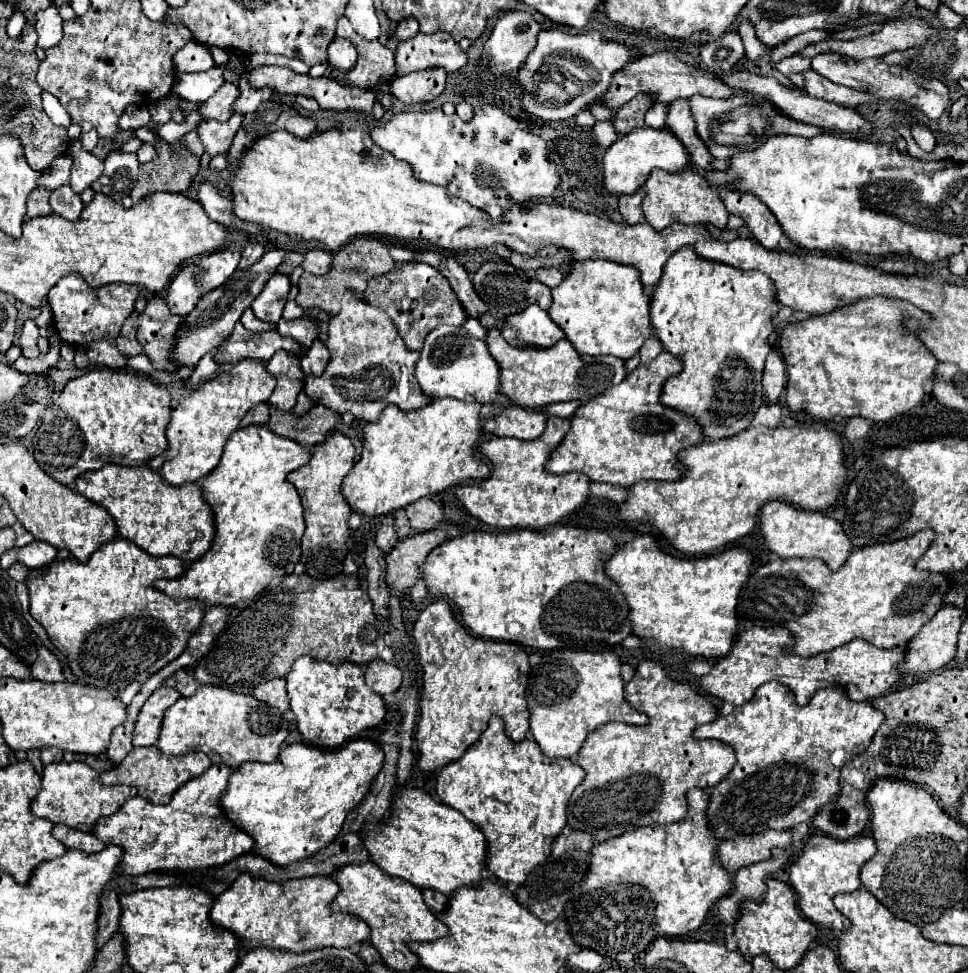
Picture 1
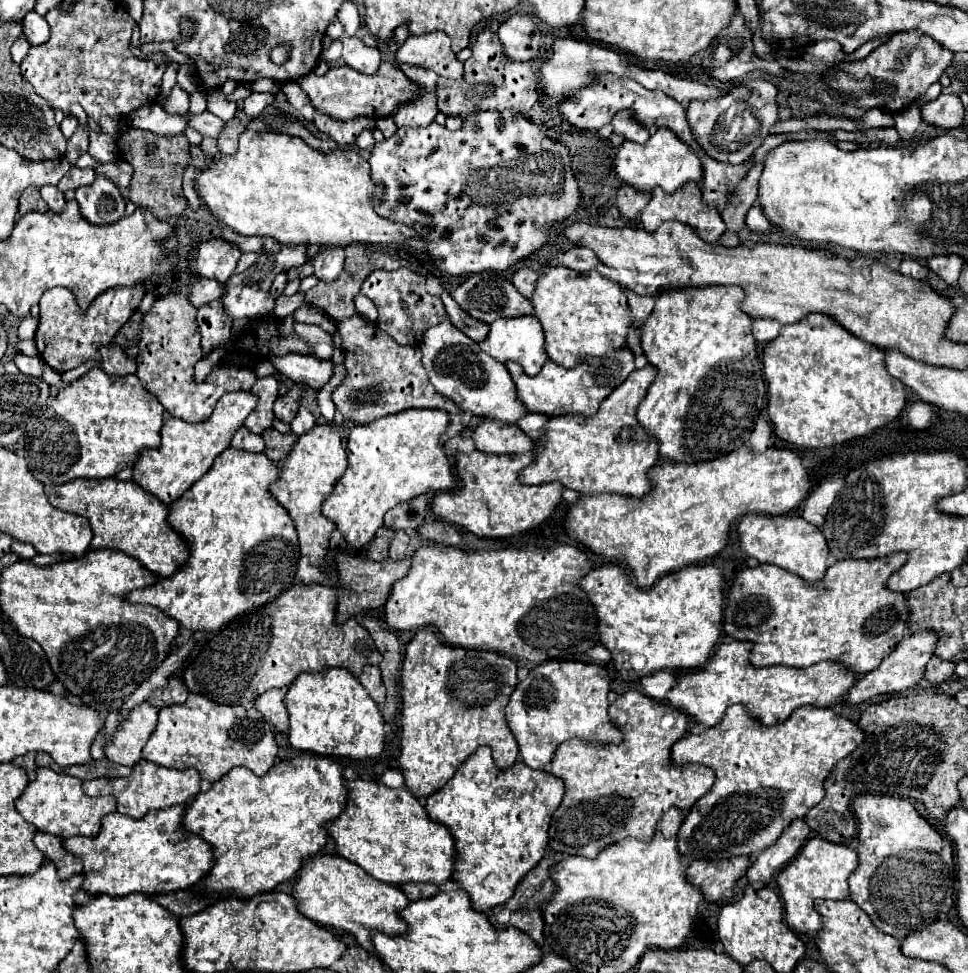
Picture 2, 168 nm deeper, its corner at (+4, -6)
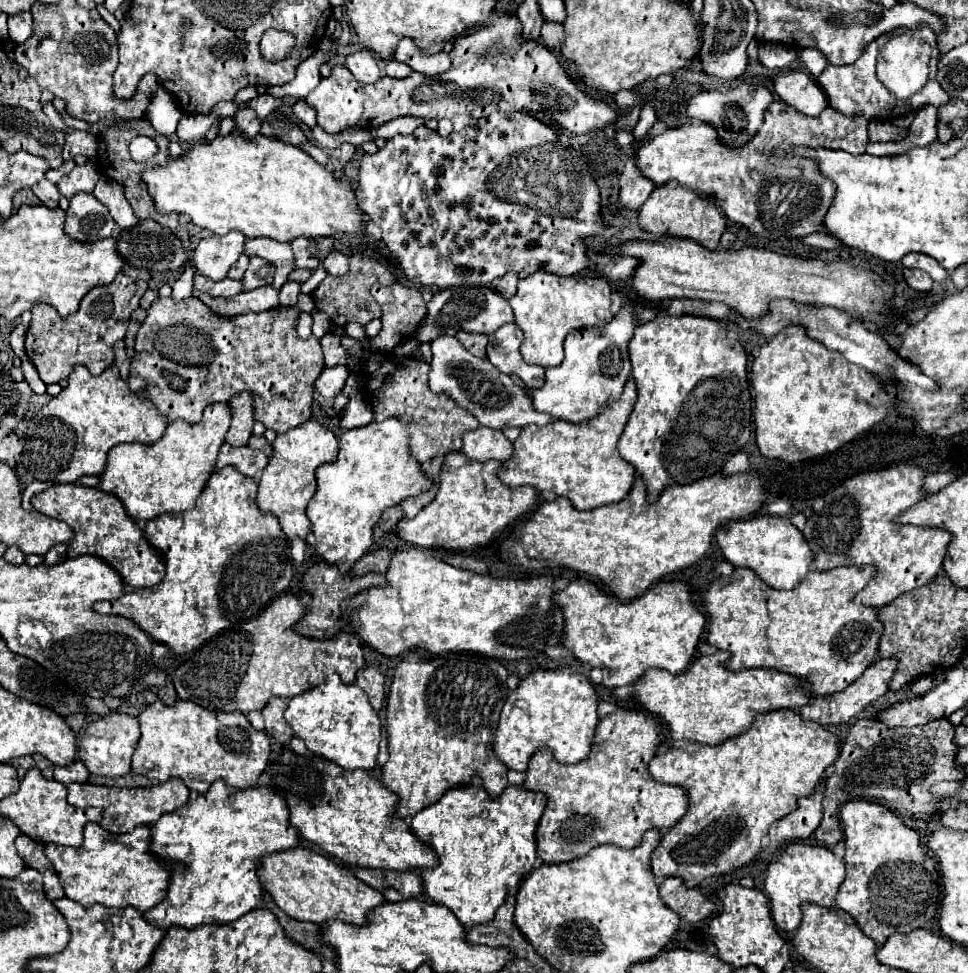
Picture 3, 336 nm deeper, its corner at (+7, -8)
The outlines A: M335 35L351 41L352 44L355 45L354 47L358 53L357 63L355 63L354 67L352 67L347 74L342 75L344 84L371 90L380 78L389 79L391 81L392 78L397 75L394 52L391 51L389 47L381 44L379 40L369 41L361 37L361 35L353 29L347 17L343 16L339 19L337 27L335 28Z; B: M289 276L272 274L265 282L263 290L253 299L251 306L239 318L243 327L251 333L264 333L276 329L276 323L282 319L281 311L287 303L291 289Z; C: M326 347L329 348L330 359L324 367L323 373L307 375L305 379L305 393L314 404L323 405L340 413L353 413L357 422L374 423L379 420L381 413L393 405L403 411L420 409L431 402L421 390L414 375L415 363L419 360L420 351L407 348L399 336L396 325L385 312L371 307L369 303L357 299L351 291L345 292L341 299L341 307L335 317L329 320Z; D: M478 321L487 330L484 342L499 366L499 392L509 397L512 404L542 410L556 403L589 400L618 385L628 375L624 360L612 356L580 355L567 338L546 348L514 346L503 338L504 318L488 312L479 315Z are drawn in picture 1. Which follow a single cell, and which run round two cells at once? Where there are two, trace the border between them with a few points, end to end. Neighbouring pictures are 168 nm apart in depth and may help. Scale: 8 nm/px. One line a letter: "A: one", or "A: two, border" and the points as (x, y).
A: one
B: two, border (250, 306), (251, 310), (259, 318), (275, 324)
C: one
D: one

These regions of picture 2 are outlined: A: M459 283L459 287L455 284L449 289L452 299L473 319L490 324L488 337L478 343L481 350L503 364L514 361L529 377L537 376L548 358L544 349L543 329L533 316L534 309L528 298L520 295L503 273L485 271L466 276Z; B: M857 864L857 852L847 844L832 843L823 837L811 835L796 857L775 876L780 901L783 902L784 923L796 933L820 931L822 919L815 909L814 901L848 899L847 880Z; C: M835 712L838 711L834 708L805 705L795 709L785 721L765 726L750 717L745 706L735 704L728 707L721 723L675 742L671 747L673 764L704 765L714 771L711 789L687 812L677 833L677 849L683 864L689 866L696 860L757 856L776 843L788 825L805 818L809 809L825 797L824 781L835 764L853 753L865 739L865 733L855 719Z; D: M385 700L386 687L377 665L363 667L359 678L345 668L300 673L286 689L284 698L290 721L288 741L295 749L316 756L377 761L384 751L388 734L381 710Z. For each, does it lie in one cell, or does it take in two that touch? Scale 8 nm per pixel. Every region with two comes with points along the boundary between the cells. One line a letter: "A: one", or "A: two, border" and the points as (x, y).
A: two, border (532, 316), (525, 314), (513, 317), (500, 317), (490, 324)
B: one
C: one
D: two, border (359, 678), (360, 684), (380, 707)

